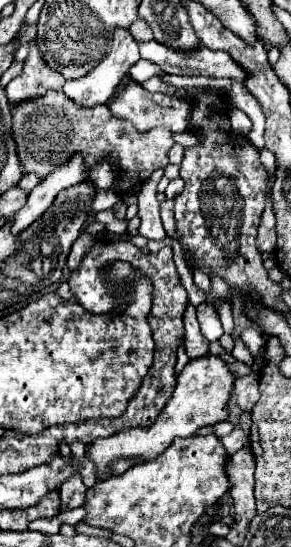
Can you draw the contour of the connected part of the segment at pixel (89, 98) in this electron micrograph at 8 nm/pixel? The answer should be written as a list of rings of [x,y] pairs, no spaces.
[[[117,28],[115,30],[115,38],[113,38],[113,50],[107,58],[101,60],[101,64],[97,68],[93,68],[93,72],[89,72],[89,76],[83,76],[81,80],[67,80],[63,86],[65,96],[69,96],[69,100],[73,100],[77,106],[97,106],[97,104],[107,104],[113,98],[115,86],[119,84],[119,80],[129,72],[129,68],[133,64],[137,64],[139,60],[139,46],[133,40],[129,30]]]

